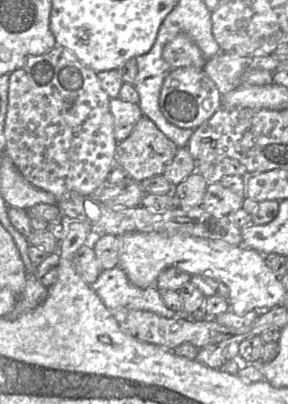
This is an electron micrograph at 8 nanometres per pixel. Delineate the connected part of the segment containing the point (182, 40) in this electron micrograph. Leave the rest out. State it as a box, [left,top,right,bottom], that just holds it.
[162,32,207,70]

